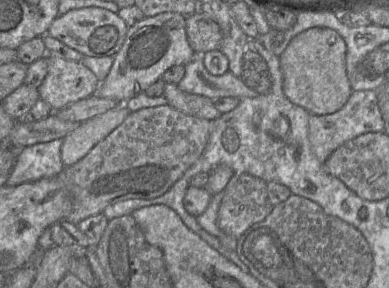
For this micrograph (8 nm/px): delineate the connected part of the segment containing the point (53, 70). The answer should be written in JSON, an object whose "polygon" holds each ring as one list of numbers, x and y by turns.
{"polygon":[[47,53,46,59,47,74,37,89,53,111,97,92,101,82,81,61,69,60,58,53]]}

